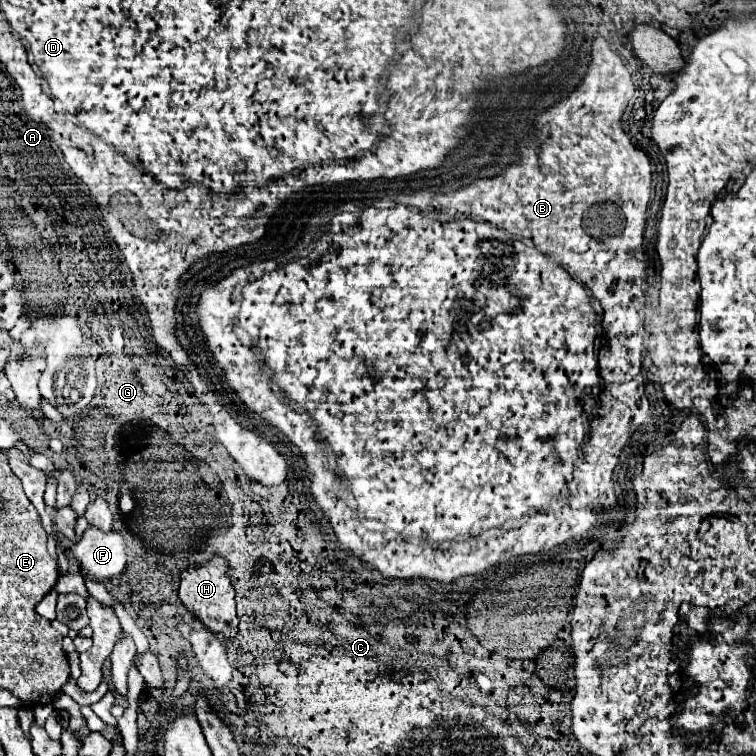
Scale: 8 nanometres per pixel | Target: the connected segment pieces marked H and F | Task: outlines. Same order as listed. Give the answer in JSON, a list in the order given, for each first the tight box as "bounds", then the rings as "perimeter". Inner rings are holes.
[{"bounds":[179,558,237,640],"perimeter":[[[213,558],[205,566],[189,568],[181,574],[181,586],[179,586],[179,600],[183,606],[199,618],[213,634],[217,634],[223,640],[231,640],[237,634],[237,614],[235,614],[235,590],[225,576],[227,562],[223,558]]]},{"bounds":[69,528,127,582],"perimeter":[[[87,528],[85,534],[81,536],[81,540],[69,548],[69,552],[79,562],[81,572],[91,574],[91,578],[97,580],[97,582],[105,582],[105,580],[121,574],[123,568],[125,568],[125,560],[127,560],[127,556],[125,556],[125,540],[115,530],[111,530],[109,534],[101,534],[97,528]]]}]

